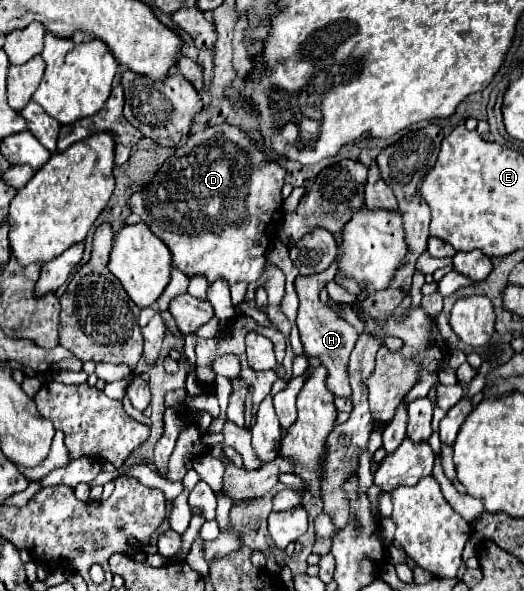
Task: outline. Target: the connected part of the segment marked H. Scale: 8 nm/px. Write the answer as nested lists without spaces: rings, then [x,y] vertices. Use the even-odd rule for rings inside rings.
[[[331,265],[325,273],[299,275],[295,279],[295,287],[299,293],[299,301],[301,301],[299,315],[297,315],[297,327],[299,327],[299,335],[301,335],[301,343],[303,343],[303,353],[307,357],[317,357],[321,361],[321,365],[327,369],[327,381],[325,381],[327,389],[335,396],[348,397],[351,395],[351,387],[349,387],[349,379],[347,379],[347,361],[349,361],[349,355],[351,355],[359,335],[351,323],[337,317],[331,307],[327,307],[319,301],[319,291],[333,279],[333,275],[335,275],[335,265]]]

